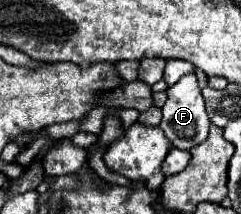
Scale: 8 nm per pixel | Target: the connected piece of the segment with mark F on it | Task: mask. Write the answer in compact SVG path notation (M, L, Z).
M187 73L179 83L175 83L173 87L167 89L167 103L163 105L163 119L161 119L159 127L165 131L165 137L169 139L169 143L173 147L189 151L207 139L209 125L211 125L211 121L209 121L207 111L205 111L205 101L201 95L197 75Z

